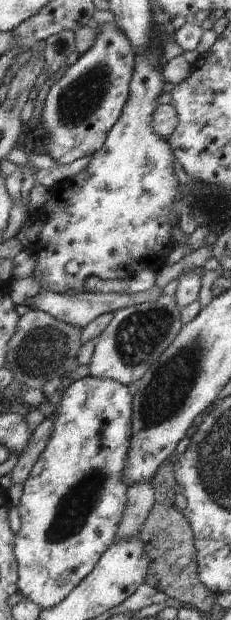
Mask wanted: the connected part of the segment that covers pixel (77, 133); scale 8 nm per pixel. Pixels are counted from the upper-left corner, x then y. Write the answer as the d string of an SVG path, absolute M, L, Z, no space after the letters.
M113 22L97 24L98 38L95 45L83 54L75 65L67 66L60 77L50 88L42 111L43 125L46 135L46 148L49 156L58 165L69 165L78 158L93 157L104 145L109 132L117 124L129 101L131 93L130 83L135 73L137 52L126 36L126 33Z

